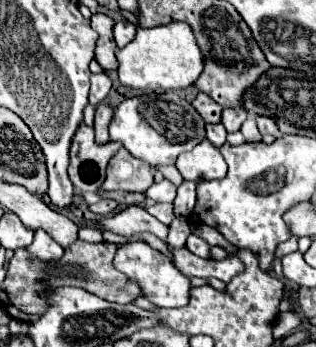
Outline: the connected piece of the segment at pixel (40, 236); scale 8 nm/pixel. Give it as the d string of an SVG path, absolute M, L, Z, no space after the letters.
M36 231L32 245L28 245L26 249L34 259L38 259L42 263L58 261L64 255L64 249L56 241L52 241L46 231Z

